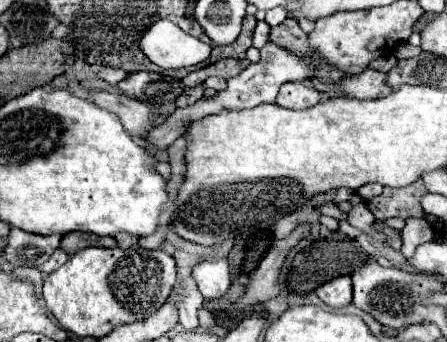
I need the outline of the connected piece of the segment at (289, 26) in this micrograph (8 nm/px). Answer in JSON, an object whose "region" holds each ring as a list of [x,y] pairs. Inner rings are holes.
{"region":[[[286,19],[280,25],[272,27],[270,31],[270,41],[286,47],[286,49],[294,49],[294,51],[304,51],[306,45],[306,33],[300,29],[296,19]]]}

